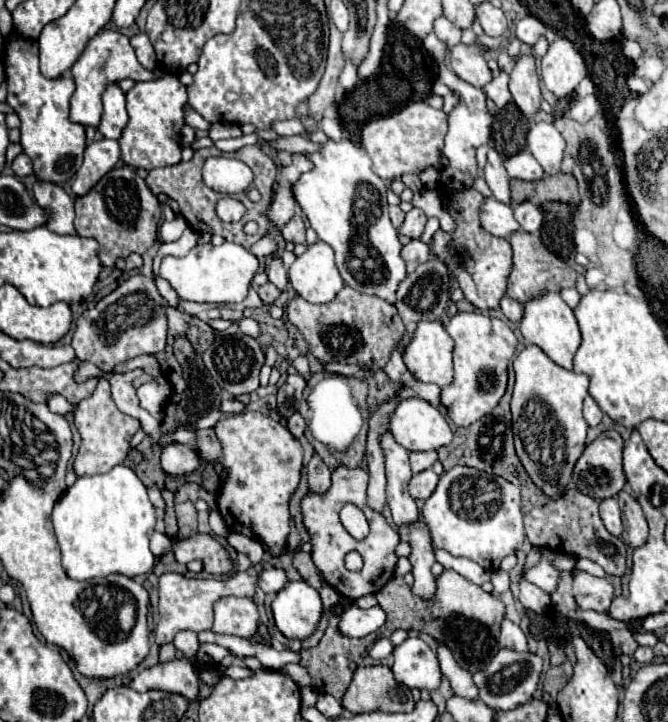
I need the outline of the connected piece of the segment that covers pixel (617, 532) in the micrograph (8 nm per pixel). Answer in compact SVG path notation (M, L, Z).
M607 498L601 502L601 520L605 524L605 528L613 534L613 536L621 536L623 532L623 524L621 524L621 510L615 498Z

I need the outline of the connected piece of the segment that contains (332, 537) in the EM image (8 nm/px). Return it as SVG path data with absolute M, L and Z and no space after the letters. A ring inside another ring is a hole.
M339 466L339 468L335 468L335 472L331 476L331 488L327 492L321 492L321 494L309 492L301 500L303 526L309 532L311 544L313 544L313 552L311 552L313 564L323 574L323 578L327 580L329 586L333 586L341 596L347 596L351 600L357 600L365 594L377 594L387 584L387 580L391 580L395 564L397 564L395 546L399 544L399 534L397 534L395 528L391 528L385 522L385 518L381 514L371 512L371 508L367 508L367 480L369 480L367 470ZM345 502L355 504L367 516L371 532L365 540L355 540L339 522L339 510ZM351 550L357 550L363 556L365 564L359 572L349 572L345 568L343 558Z

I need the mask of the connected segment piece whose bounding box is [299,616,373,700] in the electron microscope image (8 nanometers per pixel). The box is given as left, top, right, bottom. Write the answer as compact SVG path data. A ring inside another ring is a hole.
M333 616L329 620L329 628L323 636L323 640L319 642L317 648L309 648L309 650L301 650L301 666L305 666L313 678L313 688L325 692L325 694L331 694L333 698L341 700L349 682L351 682L351 672L357 668L357 664L367 656L367 650L371 648L371 642L369 636L365 638L357 638L357 646L353 646L353 638L345 638L345 636L339 636L333 628L335 628L335 620L339 620L337 616Z

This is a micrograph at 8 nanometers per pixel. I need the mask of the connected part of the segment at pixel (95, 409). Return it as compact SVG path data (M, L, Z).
M99 378L99 384L91 396L81 400L73 410L75 428L81 434L81 446L73 462L73 470L77 476L95 476L109 472L113 466L121 464L129 454L129 442L133 434L139 430L139 420L119 412L111 398L111 386L105 378Z

